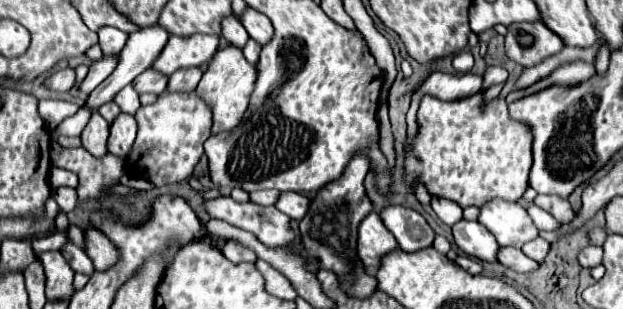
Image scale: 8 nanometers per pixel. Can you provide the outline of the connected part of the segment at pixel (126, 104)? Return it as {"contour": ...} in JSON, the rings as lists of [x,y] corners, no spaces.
{"contour":[[[132,86],[122,88],[122,90],[116,94],[114,102],[120,106],[120,110],[122,110],[122,112],[128,112],[128,114],[136,114],[136,110],[140,108],[138,94],[134,92],[134,88],[132,88]]]}

